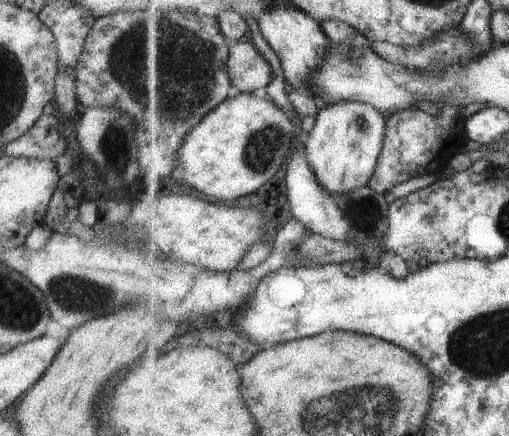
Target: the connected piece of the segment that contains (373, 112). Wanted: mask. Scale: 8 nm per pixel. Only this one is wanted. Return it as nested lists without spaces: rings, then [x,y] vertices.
[[[343,101],[318,111],[311,131],[303,138],[306,158],[319,183],[342,194],[365,187],[371,181],[386,138],[386,120],[374,105]]]

